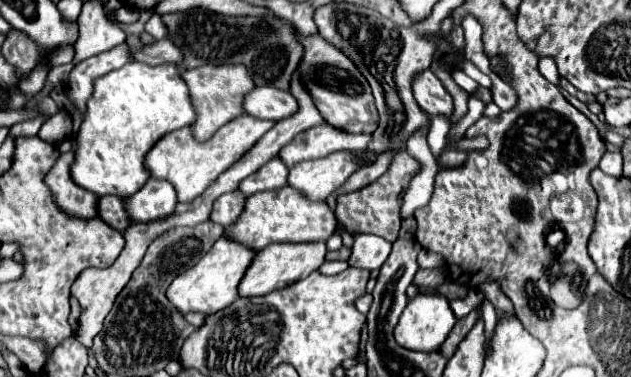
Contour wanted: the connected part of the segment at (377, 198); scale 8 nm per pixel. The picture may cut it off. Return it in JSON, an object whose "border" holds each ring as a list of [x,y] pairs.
{"border":[[[406,150],[398,152],[392,156],[388,170],[370,186],[356,190],[356,192],[348,192],[348,194],[340,194],[336,198],[336,218],[342,230],[346,230],[348,234],[356,236],[356,234],[376,234],[388,242],[396,242],[398,240],[398,232],[400,232],[400,206],[402,206],[402,196],[410,184],[410,180],[422,170],[422,164],[410,156]]]}

